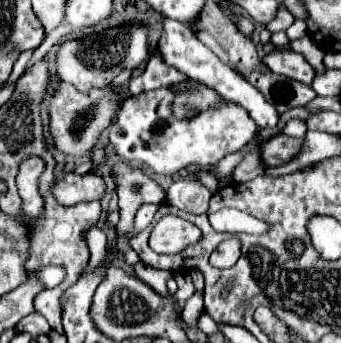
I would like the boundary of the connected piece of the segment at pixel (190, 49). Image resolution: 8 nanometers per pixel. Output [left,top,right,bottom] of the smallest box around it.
[158,17,278,127]

